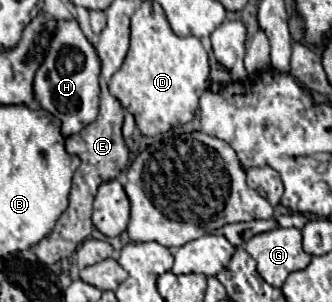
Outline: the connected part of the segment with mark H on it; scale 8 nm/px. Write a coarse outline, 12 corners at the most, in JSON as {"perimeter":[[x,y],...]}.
{"perimeter":[[60,20],[34,76],[64,138],[96,120],[100,58]]}

